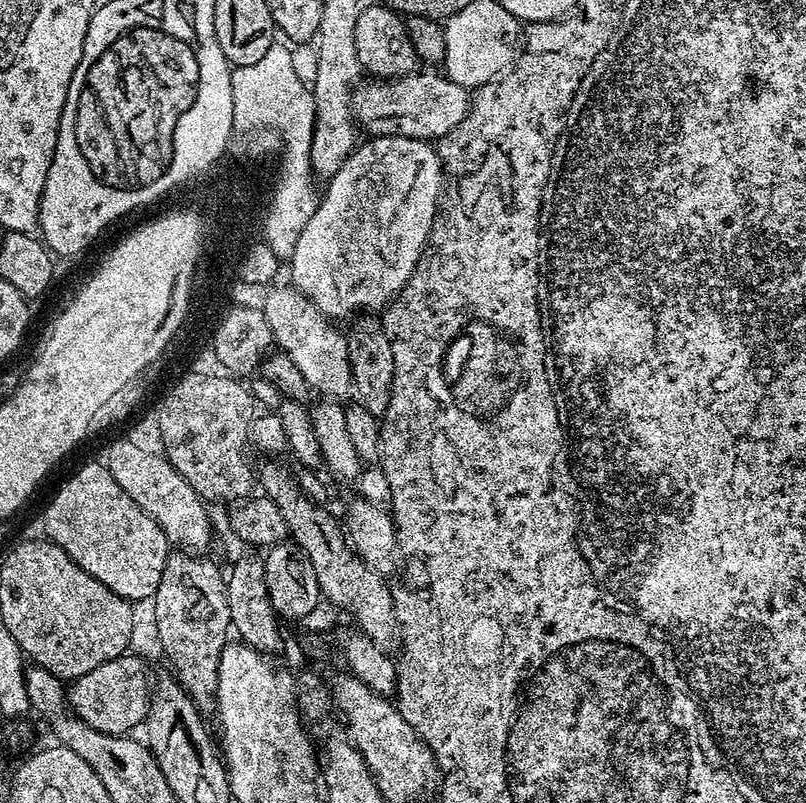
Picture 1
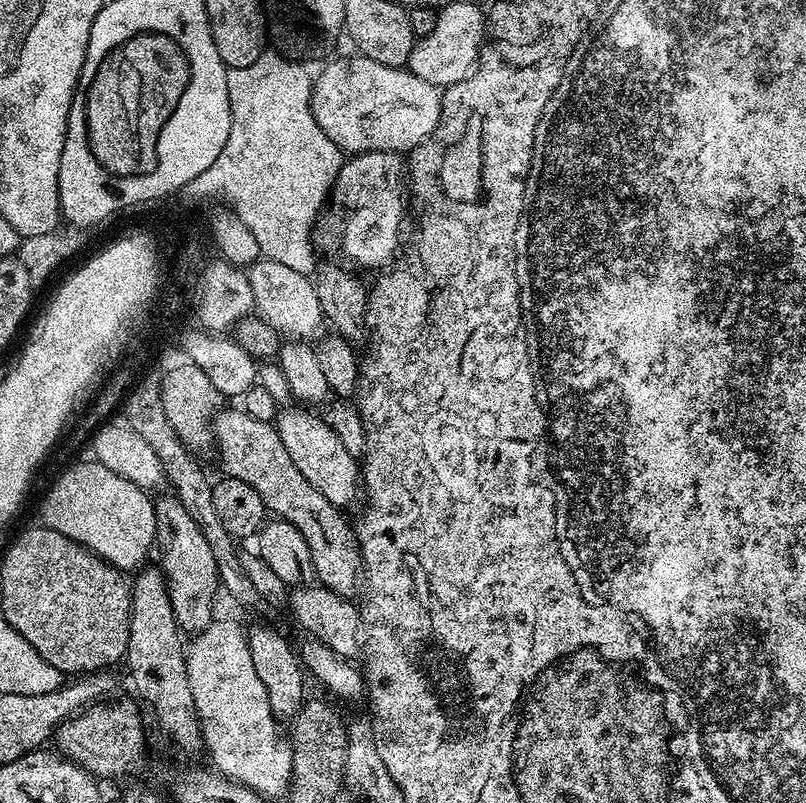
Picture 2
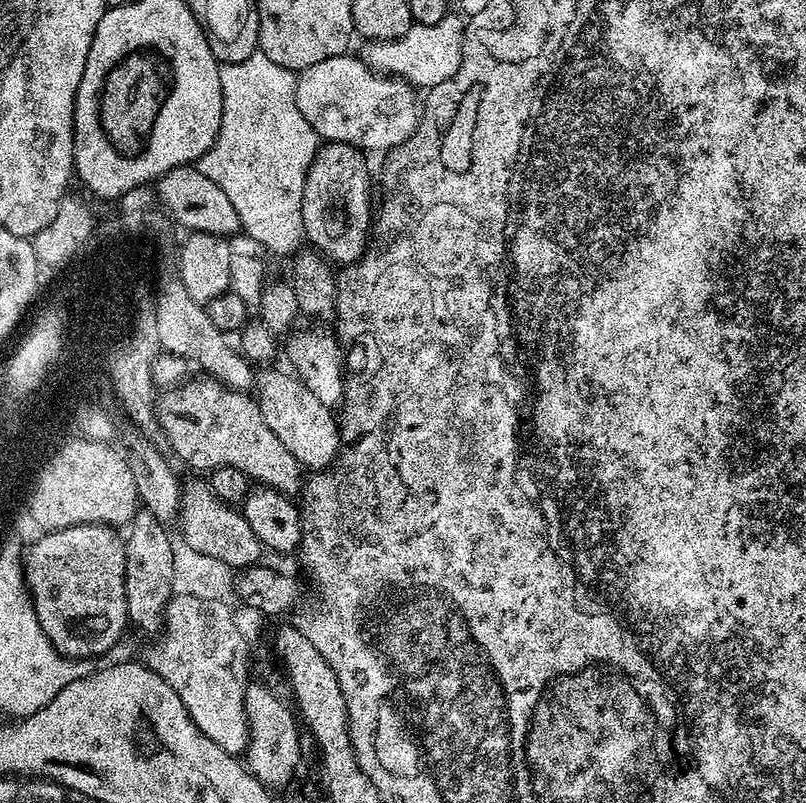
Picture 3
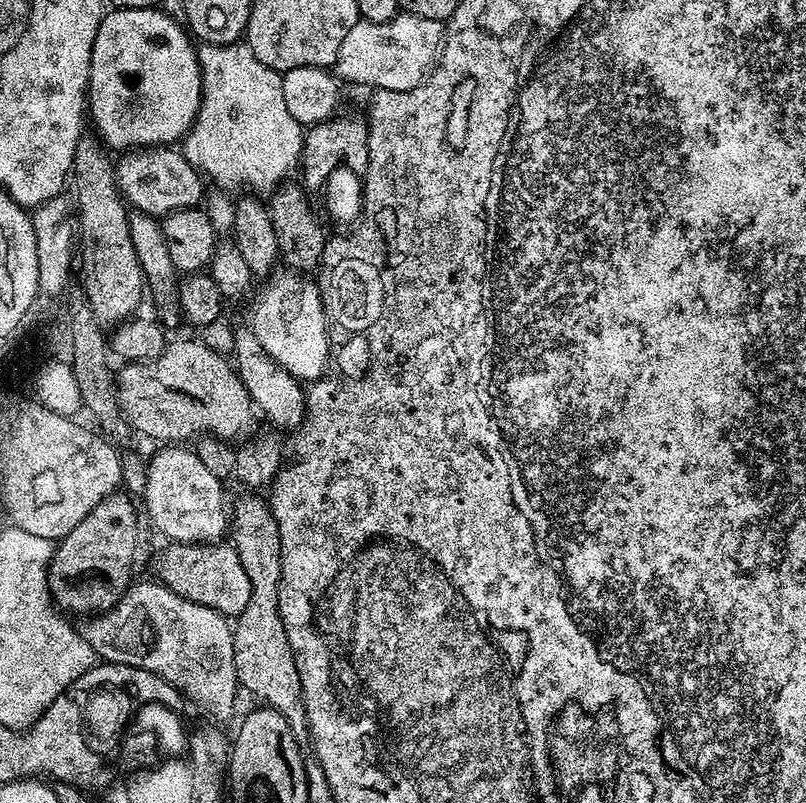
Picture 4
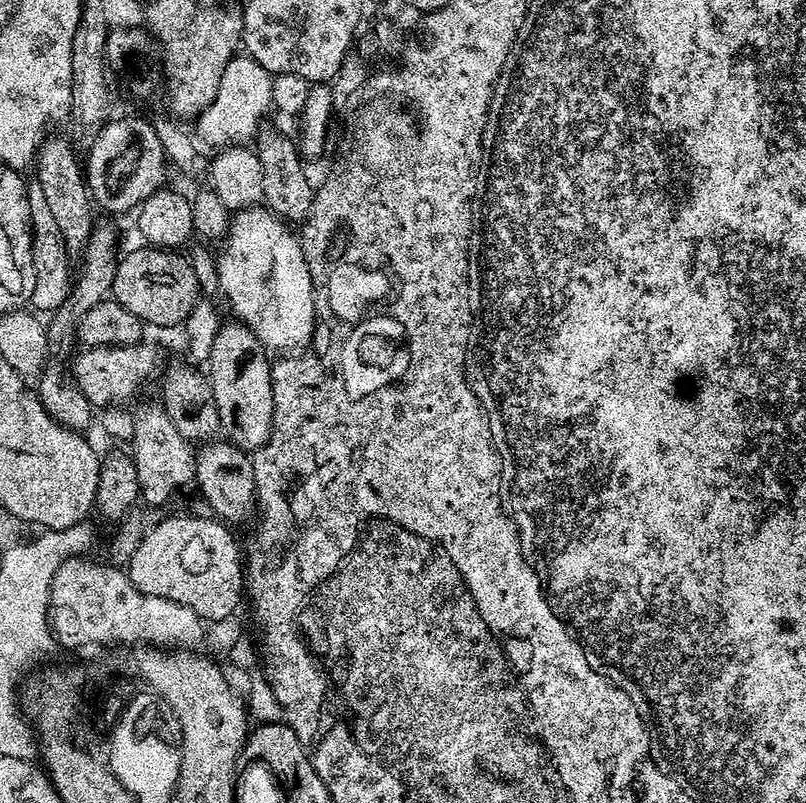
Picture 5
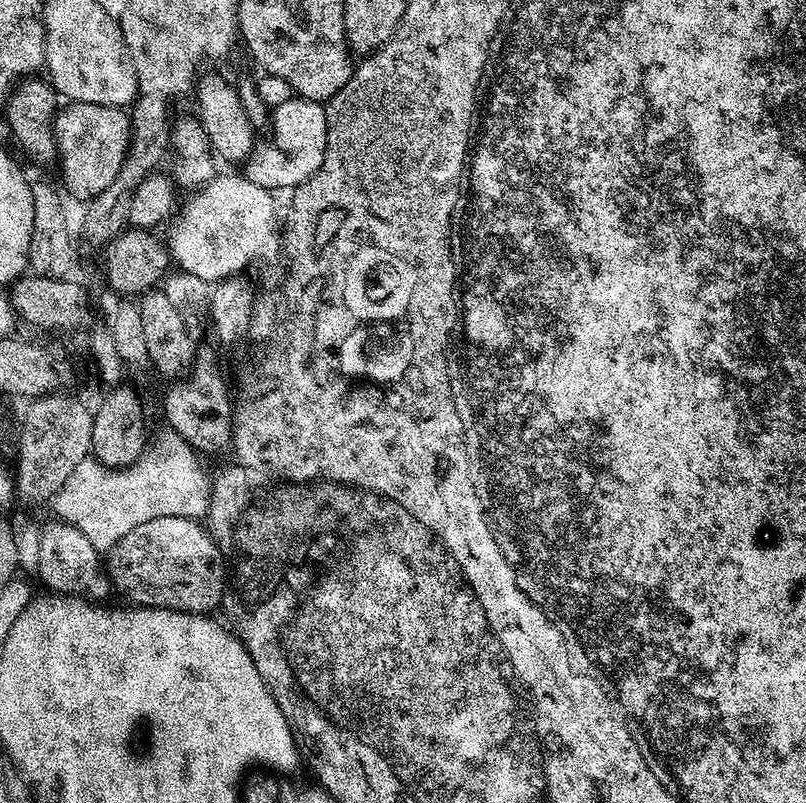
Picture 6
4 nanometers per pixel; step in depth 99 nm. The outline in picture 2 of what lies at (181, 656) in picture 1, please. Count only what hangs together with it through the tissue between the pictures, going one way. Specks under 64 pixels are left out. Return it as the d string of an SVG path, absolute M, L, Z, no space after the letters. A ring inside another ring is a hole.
M167 494L161 500L155 501L156 506L156 543L155 551L160 551L158 567L164 573L168 583L170 606L174 610L176 625L181 633L192 634L212 623L214 613L212 607L216 604L216 588L218 592L218 577L214 554L210 550L210 542L202 534L198 522L190 518L190 510L182 506L175 495Z

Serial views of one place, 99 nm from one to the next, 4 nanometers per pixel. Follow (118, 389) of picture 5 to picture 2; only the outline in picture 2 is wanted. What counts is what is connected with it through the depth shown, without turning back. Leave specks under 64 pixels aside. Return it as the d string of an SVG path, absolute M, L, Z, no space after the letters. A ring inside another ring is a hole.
M231 406L217 412L210 427L214 437L214 452L220 455L220 464L225 468L223 471L229 476L246 482L246 486L254 486L254 490L258 490L258 494L264 500L265 509L273 517L290 522L290 526L294 526L294 530L298 530L298 534L302 534L302 538L306 538L306 546L310 546L312 555L312 571L315 579L323 587L338 593L339 596L351 597L353 595L351 592L355 588L357 591L357 581L362 576L360 544L356 541L353 525L350 520L348 524L347 518L344 517L347 515L341 509L326 502L326 498L322 498L322 494L318 494L318 490L314 490L314 486L310 486L310 482L306 482L306 478L302 478L298 466L294 466L294 462L290 462L290 454L286 454L286 446L282 446L282 438L277 434L275 427L269 421L267 424L264 420L255 420L250 413L239 412L238 409L231 408Z

